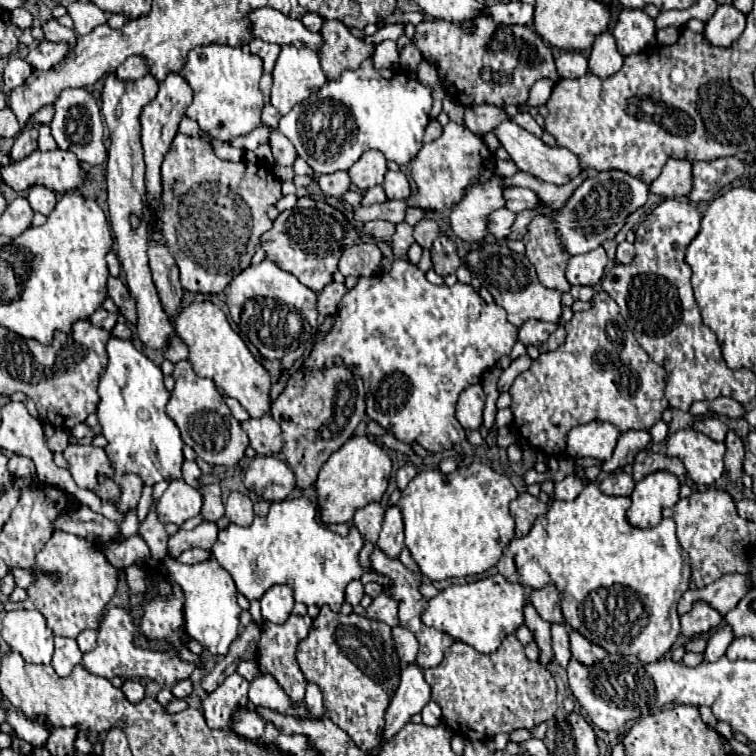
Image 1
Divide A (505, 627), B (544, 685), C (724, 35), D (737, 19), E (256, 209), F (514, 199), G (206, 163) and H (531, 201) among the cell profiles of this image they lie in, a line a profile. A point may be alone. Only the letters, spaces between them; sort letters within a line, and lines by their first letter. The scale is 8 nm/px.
A
B
C D
E G
F H

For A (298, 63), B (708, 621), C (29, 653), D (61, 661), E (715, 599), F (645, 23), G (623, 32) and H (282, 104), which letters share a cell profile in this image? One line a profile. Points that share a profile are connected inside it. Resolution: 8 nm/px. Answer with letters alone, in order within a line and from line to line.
A H
B
C
D
E
F G

